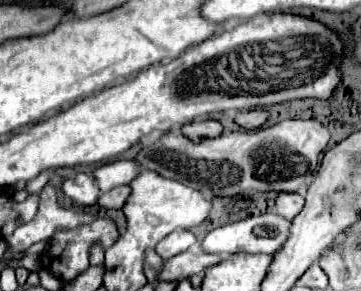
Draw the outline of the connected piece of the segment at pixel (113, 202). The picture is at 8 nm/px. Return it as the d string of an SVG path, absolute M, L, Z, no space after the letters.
M121 186L121 188L113 188L113 190L105 192L105 194L101 194L97 202L103 208L121 208L125 204L125 200L127 200L129 194L131 194L129 186Z

